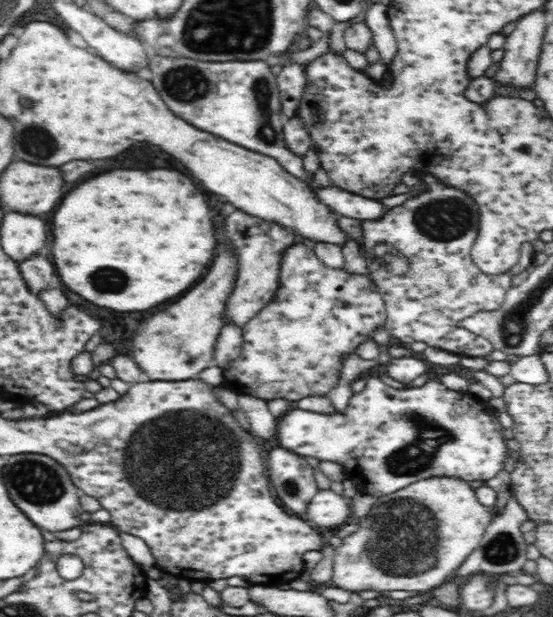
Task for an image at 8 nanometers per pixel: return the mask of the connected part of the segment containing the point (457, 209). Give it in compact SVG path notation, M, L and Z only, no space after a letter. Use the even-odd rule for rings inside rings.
M432 174L422 176L424 191L415 197L410 197L403 204L392 207L382 219L372 222L360 221L364 251L361 251L372 281L378 286L379 292L386 303L386 330L402 343L405 350L412 342L426 342L427 346L442 350L458 350L453 352L462 356L484 356L494 350L493 344L486 338L470 332L462 323L470 316L481 311L494 311L502 306L506 294L512 288L511 278L526 271L532 266L535 251L531 242L522 243L522 256L504 274L489 276L483 274L472 263L471 249L478 236L479 214L470 195L463 194L462 190L452 187L444 181L434 178ZM376 244L386 244L402 257L408 259L408 269L404 274L388 274L380 272L379 261L373 254Z

